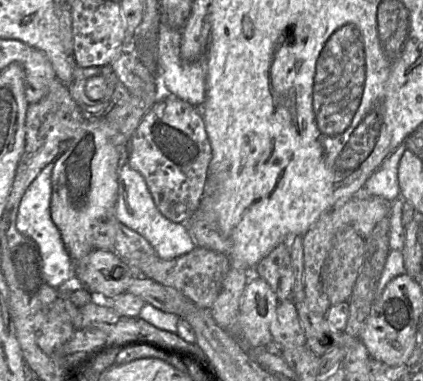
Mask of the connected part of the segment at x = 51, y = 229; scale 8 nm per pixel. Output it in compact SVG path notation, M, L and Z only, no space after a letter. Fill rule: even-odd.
M56 157L39 173L23 195L18 208L16 228L19 233L29 237L38 245L47 283L54 288L58 288L61 292L70 292L71 279L75 275L75 263L67 252L50 213L51 176L55 162Z

